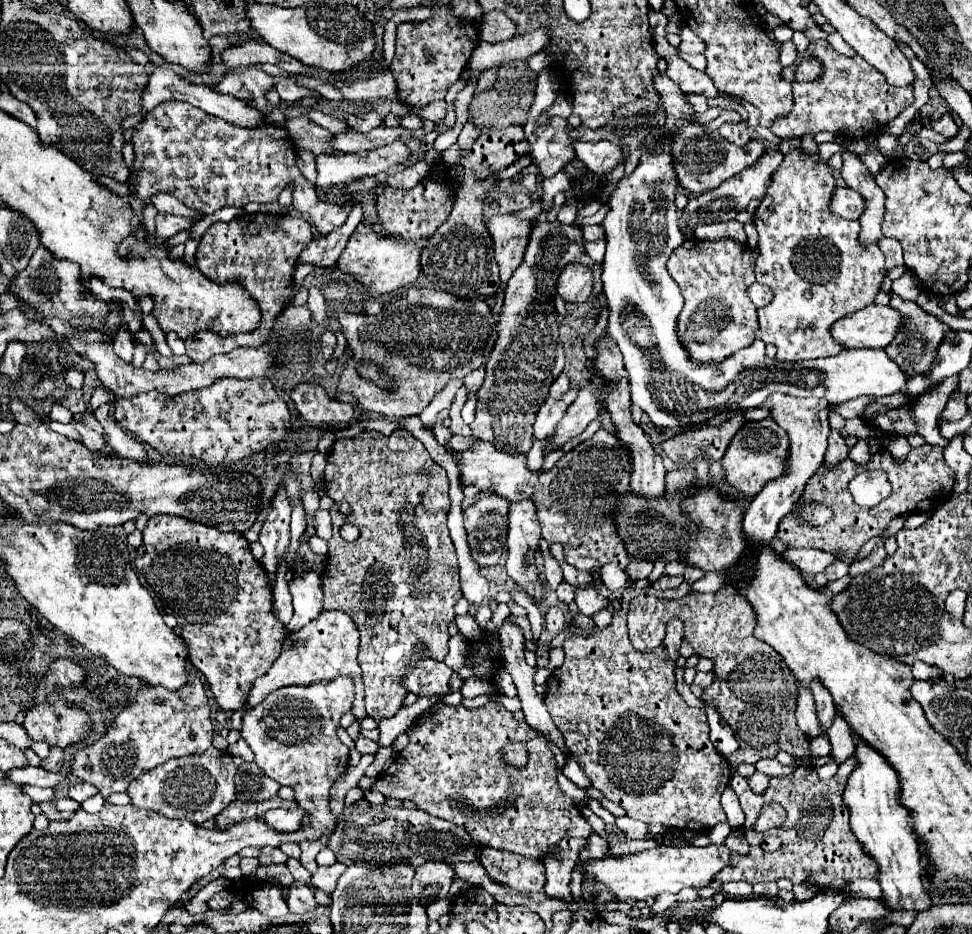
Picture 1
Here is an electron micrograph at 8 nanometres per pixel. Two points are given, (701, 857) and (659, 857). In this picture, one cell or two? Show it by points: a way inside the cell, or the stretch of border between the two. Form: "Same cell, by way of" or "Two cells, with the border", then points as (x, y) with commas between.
Same cell, by way of (681, 876)

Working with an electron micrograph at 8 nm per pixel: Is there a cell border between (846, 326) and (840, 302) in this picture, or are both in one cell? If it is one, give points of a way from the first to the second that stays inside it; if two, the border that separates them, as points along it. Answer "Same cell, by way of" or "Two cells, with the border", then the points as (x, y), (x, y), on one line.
Two cells, with the border (842, 349), (841, 345), (830, 336), (830, 326), (841, 317), (846, 317), (848, 314), (860, 311), (874, 304)

